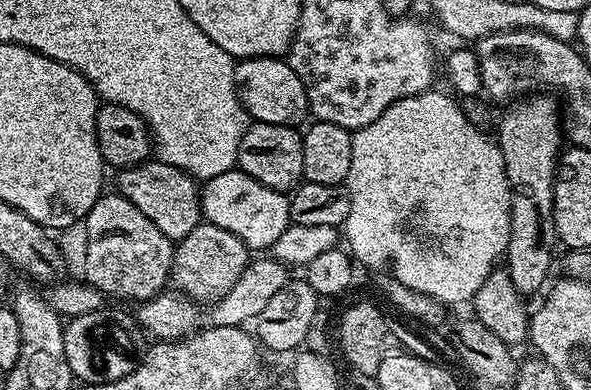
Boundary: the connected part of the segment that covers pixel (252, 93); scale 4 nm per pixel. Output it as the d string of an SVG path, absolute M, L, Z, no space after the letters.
M285 57L241 59L234 67L234 79L240 104L254 122L298 128L307 121L310 105L304 92L304 84L300 84L300 76L292 72Z

